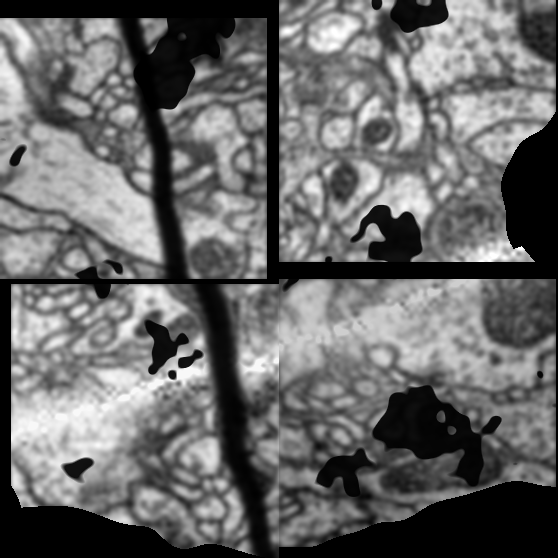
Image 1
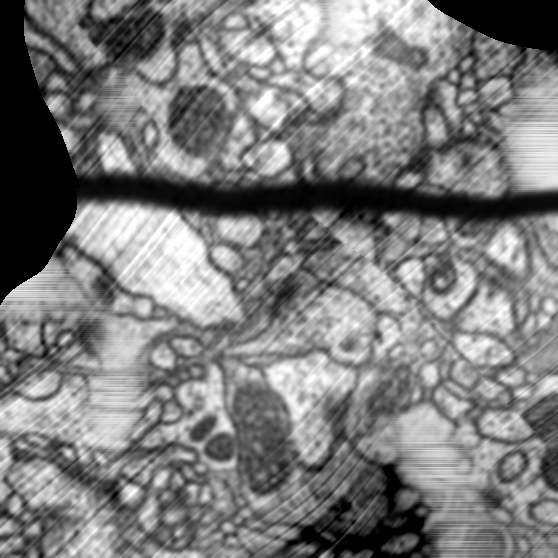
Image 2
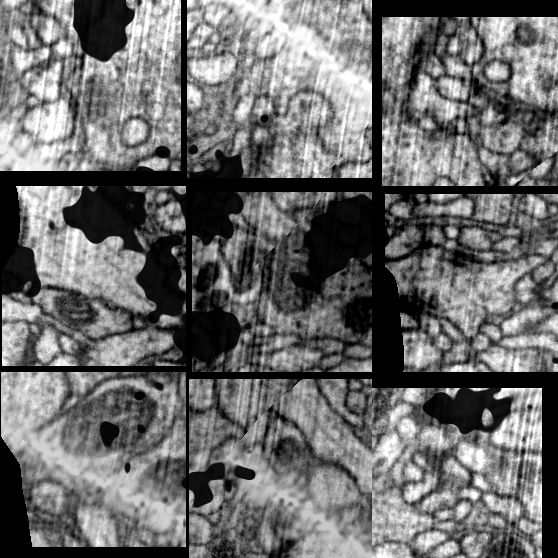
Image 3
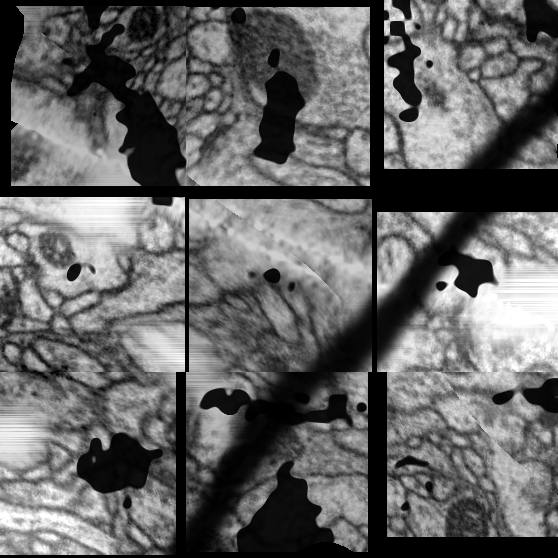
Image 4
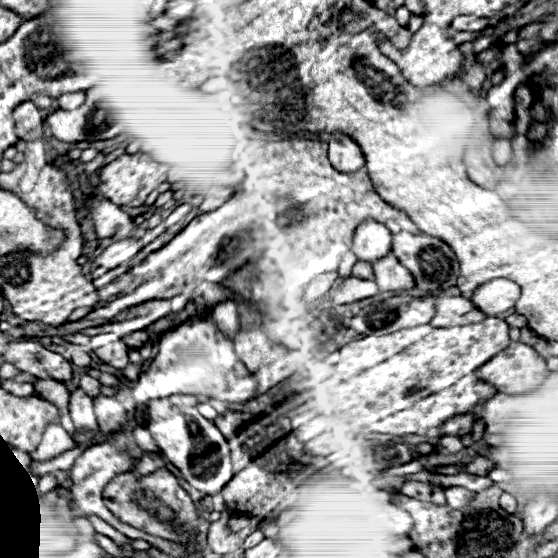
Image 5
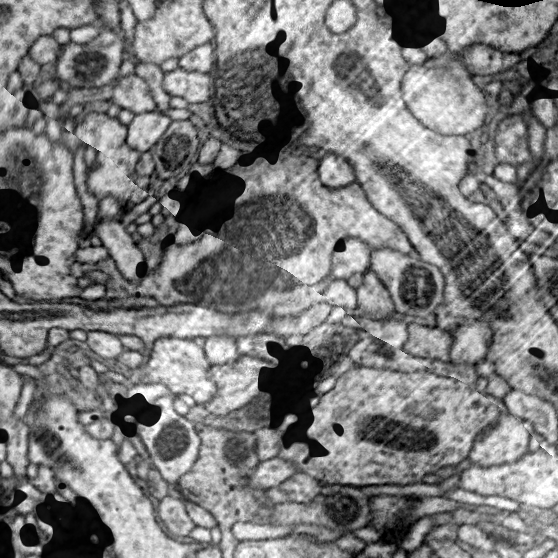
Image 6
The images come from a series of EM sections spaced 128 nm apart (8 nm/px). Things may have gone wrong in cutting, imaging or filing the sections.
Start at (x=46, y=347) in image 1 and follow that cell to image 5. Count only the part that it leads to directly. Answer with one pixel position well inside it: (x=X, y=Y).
(x=146, y=442)

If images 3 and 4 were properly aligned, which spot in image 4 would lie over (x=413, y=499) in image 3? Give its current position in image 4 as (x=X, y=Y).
(x=357, y=429)

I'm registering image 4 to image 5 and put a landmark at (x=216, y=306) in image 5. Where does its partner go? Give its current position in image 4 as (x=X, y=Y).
(x=293, y=335)

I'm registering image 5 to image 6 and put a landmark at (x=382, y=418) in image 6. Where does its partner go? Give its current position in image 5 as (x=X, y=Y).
(x=394, y=381)

